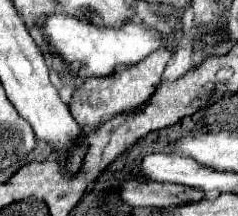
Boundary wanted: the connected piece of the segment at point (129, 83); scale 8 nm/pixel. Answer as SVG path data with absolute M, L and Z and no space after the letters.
M156 50L154 54L150 54L146 60L142 60L136 66L120 66L114 76L108 78L88 78L84 80L84 84L80 88L74 90L72 94L72 102L70 102L70 114L74 114L74 120L84 128L84 126L94 126L100 124L104 118L112 118L120 112L132 110L142 106L156 90L164 66L170 60L170 52L168 50Z

